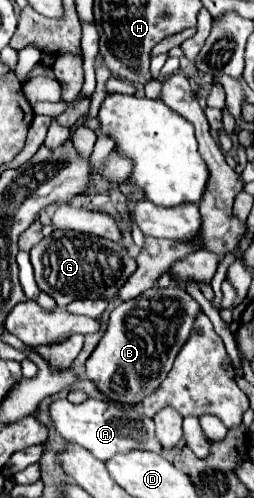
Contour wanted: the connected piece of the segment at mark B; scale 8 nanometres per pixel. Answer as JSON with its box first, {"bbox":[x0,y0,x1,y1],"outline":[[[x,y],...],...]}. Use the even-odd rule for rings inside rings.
{"bbox":[86,286,198,404],"outline":[[[178,286],[166,290],[150,288],[142,296],[122,302],[112,310],[104,338],[86,360],[86,376],[108,400],[140,404],[168,376],[178,350],[192,330],[198,310],[198,302]]]}

